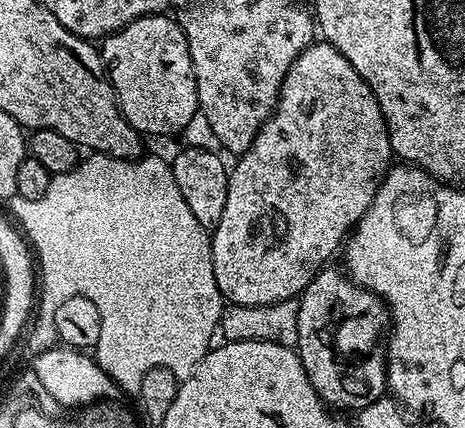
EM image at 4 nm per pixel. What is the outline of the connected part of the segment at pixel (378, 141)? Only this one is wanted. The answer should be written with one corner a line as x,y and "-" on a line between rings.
313,42
290,66
286,78
280,87
280,98
276,102
276,109
258,130
254,142
246,151
239,153
240,160
230,168
228,177
228,193
226,194
226,210
222,210
222,222
211,229
212,261
214,262
214,278
218,282
218,290
228,304
258,307
270,303
282,302
284,299
299,297
304,287
314,279
317,272
329,263
332,255
341,251
342,245
349,232
355,228
357,222
366,214
366,210
374,202
378,186
384,180
394,160
394,153
390,146
390,138
386,130
386,122
382,118
382,110
378,106
378,98
370,90
370,86
346,62
346,58
333,44
327,42

